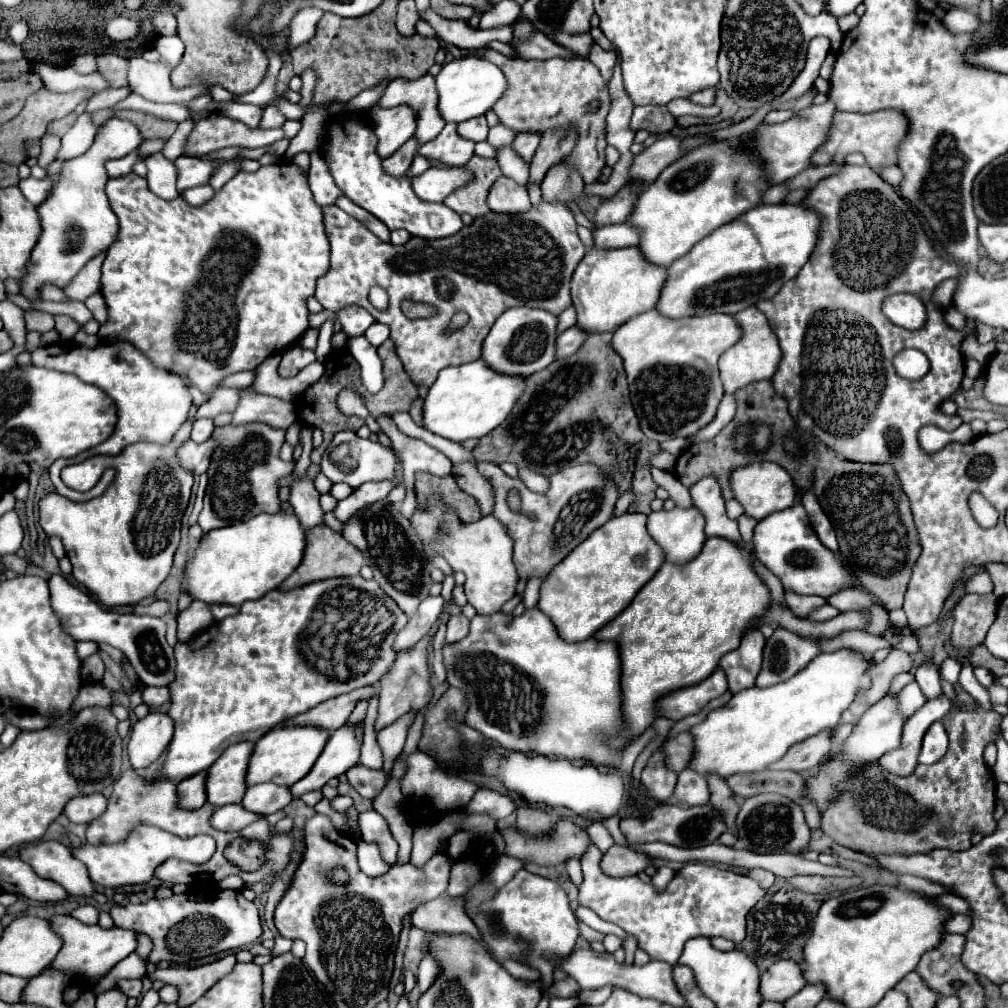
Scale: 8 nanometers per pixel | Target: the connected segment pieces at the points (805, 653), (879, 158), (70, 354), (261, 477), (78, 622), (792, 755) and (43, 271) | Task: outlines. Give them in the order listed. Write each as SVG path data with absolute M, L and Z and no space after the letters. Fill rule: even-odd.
M776 630L764 646L762 670L756 678L758 688L774 686L798 674L806 664L818 656L818 644L808 638L800 638L790 630Z
M836 110L832 126L830 126L830 138L826 138L826 144L822 144L822 148L818 148L810 164L812 166L844 164L848 154L862 152L866 156L868 166L874 170L880 166L894 166L896 146L900 144L906 130L908 130L908 120L902 112L896 112L896 110L880 110L872 114L852 114L852 112Z
M114 342L114 344L98 344L96 348L82 348L82 346L66 346L66 344L50 344L44 348L34 350L32 354L34 366L46 366L58 372L76 374L80 380L88 384L96 384L102 388L118 406L118 424L112 436L90 450L90 456L120 454L128 444L146 440L166 444L180 424L188 418L188 410L192 406L192 398L178 380L176 374L158 368L148 356L138 352L132 344Z
M242 424L242 426L222 426L216 428L214 438L220 440L210 468L208 468L208 488L204 496L204 508L198 516L202 532L214 528L240 524L262 512L278 514L282 512L278 490L280 478L294 470L294 462L280 460L280 446L284 444L284 430L274 430L266 424Z
M54 574L50 580L50 600L52 608L62 620L64 630L74 640L92 640L92 642L104 642L114 648L118 648L134 666L138 678L146 686L168 686L174 680L176 660L172 646L166 642L166 622L162 618L152 616L134 616L134 614L116 614L102 610L86 592L66 582L62 574Z
M832 730L818 732L818 736L810 736L810 740L802 740L794 744L782 760L774 762L772 770L794 770L800 774L808 774L810 768L814 770L816 764L830 754L832 750Z
M110 118L98 128L94 144L86 154L62 164L60 178L50 190L50 196L38 206L40 238L32 248L32 268L20 286L22 296L36 302L40 282L54 282L58 288L64 288L66 282L70 282L92 256L110 248L118 234L118 218L112 212L104 192L104 164L110 158L122 158L130 154L140 144L142 136L132 122Z

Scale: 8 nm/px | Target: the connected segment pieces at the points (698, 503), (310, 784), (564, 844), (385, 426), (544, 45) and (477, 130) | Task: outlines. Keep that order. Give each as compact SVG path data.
M706 476L706 478L698 480L698 484L694 484L690 488L690 494L692 494L694 506L706 518L706 536L718 536L718 538L724 538L724 540L730 540L730 542L742 546L738 522L734 522L726 516L724 498L720 494L720 486L718 486L716 478Z
M342 726L334 730L312 770L302 780L292 784L290 792L294 792L294 798L300 798L310 790L320 790L330 778L336 778L352 768L358 762L358 756L360 742L356 742L354 726Z
M558 820L550 836L524 838L518 830L512 828L504 830L502 836L506 840L508 856L520 858L524 862L546 864L546 866L566 862L572 856L580 858L582 852L586 850L586 844L590 844L586 830L566 820Z
M380 416L376 422L378 422L380 430L392 440L392 450L396 452L396 456L402 462L404 486L406 486L406 498L402 502L402 514L406 518L410 518L414 508L416 508L416 500L414 500L414 492L412 492L414 474L418 470L422 470L422 472L444 476L444 474L450 474L452 462L442 452L428 446L426 442L422 442L418 438L410 438L404 432L400 432L390 416Z
M542 32L530 36L528 40L522 40L522 42L514 42L512 40L512 46L518 50L520 58L540 58L540 60L546 60L546 58L578 58L574 56L574 52L570 52L570 48L564 48L556 42L552 42L548 36L544 36Z
M476 116L474 120L464 120L462 124L458 124L458 134L474 140L474 142L482 142L488 136L488 124L484 116Z

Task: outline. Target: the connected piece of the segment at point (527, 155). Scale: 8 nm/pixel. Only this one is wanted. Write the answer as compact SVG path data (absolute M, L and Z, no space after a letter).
M518 132L514 142L512 142L512 148L526 160L530 162L530 158L534 156L538 144L540 144L540 138L542 138L542 132Z

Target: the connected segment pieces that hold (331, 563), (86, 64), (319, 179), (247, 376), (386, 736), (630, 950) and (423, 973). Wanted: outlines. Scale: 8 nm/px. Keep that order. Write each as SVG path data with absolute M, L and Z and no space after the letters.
M316 526L306 532L306 554L302 558L302 564L278 586L278 590L292 590L296 586L306 586L312 582L328 580L328 578L340 578L340 576L356 576L364 564L362 554L344 540L342 534L334 532L328 526Z
M84 54L84 56L76 56L74 62L70 64L78 74L90 74L96 72L96 60L92 54Z
M320 152L310 154L308 183L312 194L314 194L314 202L318 202L318 206L330 206L336 202L338 196L342 196L342 192L338 190L338 186L332 180Z
M255 370L244 371L232 374L226 377L219 387L239 387L245 388L251 386L255 379Z
M410 710L406 716L398 718L394 724L390 724L390 726L386 726L384 730L378 732L378 744L380 744L382 754L384 754L383 770L388 772L390 777L394 760L398 758L398 754L400 754L402 748L404 748L406 734L408 734L408 728L412 726L414 718L416 718L416 710Z
M626 934L626 938L622 940L622 948L625 950L625 963L632 964L634 962L634 952L638 948L638 940L632 934Z
M426 956L422 958L420 966L418 966L418 974L416 974L416 980L418 980L418 988L420 992L426 992L430 988L430 984L434 982L438 974L438 962L432 958L432 956Z

